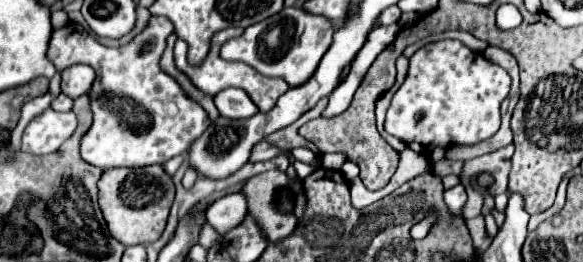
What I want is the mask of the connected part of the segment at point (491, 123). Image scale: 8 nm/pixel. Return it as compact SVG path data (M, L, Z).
M431 42L419 48L419 52L409 58L406 78L401 88L395 92L387 110L385 130L423 156L429 156L429 152L433 152L433 148L437 146L447 148L449 144L477 144L481 140L491 138L499 130L499 106L509 94L509 84L511 78L501 66L491 64L479 52L469 50L463 42Z

